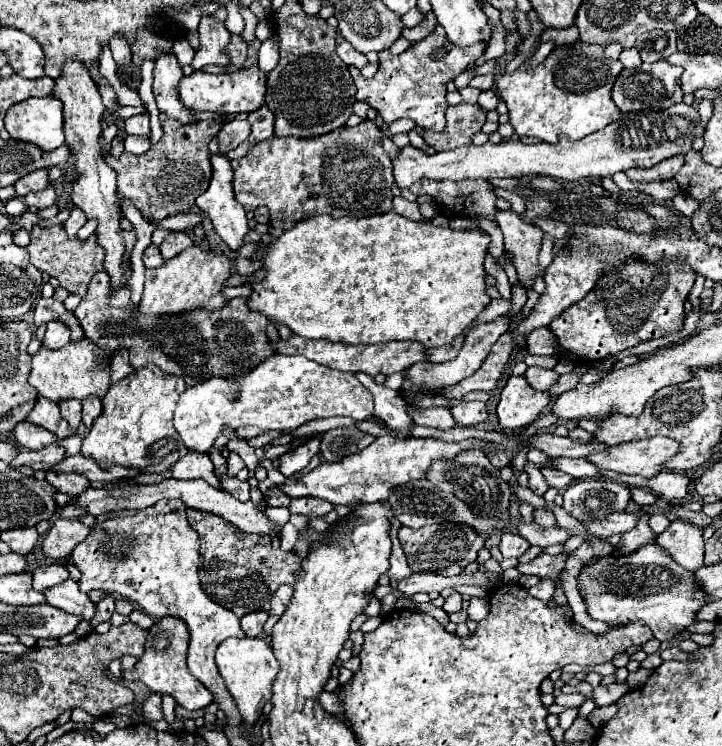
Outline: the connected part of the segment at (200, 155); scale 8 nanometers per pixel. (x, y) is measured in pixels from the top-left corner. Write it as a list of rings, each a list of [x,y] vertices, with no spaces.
[[[166,119],[162,139],[142,155],[122,153],[120,159],[112,159],[106,153],[106,161],[118,173],[118,195],[128,197],[144,217],[162,219],[166,215],[186,213],[198,195],[208,189],[212,175],[208,143],[218,133],[214,121],[198,121],[192,125],[182,125],[174,119]]]

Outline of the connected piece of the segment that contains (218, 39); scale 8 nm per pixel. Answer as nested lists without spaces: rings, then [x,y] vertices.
[[[202,17],[200,27],[200,49],[194,55],[192,67],[198,69],[198,65],[220,65],[220,67],[228,67],[230,65],[230,57],[224,53],[228,41],[230,41],[230,31],[224,27],[224,23],[214,21],[212,17]]]

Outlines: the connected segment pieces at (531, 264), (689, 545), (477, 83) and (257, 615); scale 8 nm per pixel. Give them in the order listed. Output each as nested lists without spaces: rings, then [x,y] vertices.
[[[498,211],[496,221],[504,233],[504,249],[514,257],[518,279],[526,291],[534,287],[538,277],[538,255],[542,249],[544,231],[536,225],[524,223],[514,211]]]
[[[674,519],[672,525],[656,537],[656,545],[662,547],[668,555],[672,555],[672,559],[690,573],[702,567],[704,559],[702,529],[688,521]]]
[[[488,73],[488,75],[476,75],[472,81],[470,81],[470,87],[476,87],[476,89],[492,89],[494,87],[494,81],[496,81],[496,75],[494,73]]]
[[[254,611],[254,613],[248,613],[240,619],[242,623],[242,629],[246,633],[246,637],[260,637],[262,635],[262,625],[266,623],[268,619],[268,613],[266,611]]]

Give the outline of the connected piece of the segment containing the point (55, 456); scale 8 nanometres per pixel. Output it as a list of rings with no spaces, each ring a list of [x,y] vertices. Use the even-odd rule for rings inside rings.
[[[50,445],[50,447],[44,447],[40,451],[28,451],[28,449],[20,449],[18,455],[8,463],[12,467],[22,467],[22,465],[28,465],[32,467],[34,471],[38,469],[50,469],[54,463],[62,461],[66,455],[64,455],[64,449],[60,449],[58,445]]]

